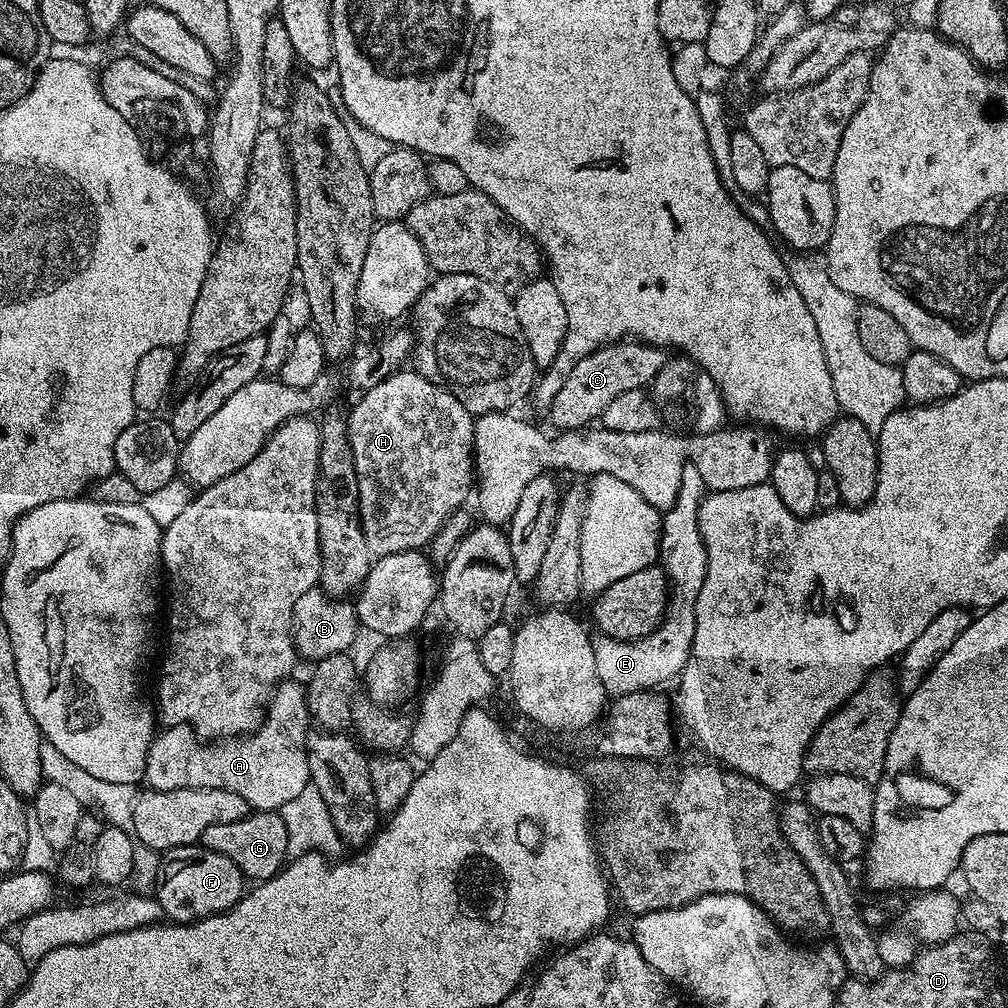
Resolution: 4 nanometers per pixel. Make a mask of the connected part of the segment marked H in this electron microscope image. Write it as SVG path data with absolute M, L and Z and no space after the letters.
M400 370L384 377L379 383L367 389L363 396L347 413L348 440L351 442L351 452L354 454L355 472L359 478L360 496L360 521L363 526L363 534L366 536L367 545L370 546L373 555L377 557L389 556L392 553L402 553L423 549L430 543L441 528L447 517L459 509L468 494L471 493L474 482L474 451L473 426L475 419L448 390L436 383L430 382L425 376L415 370L404 372Z

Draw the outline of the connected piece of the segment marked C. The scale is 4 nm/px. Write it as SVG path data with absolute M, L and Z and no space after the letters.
M633 340L617 341L594 350L566 373L562 390L558 390L558 398L554 398L552 405L546 409L546 416L552 419L553 429L556 430L587 429L593 422L599 421L602 410L606 410L618 394L651 385L665 361L665 349Z

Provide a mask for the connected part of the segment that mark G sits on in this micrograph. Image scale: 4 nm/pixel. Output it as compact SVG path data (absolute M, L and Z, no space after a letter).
M253 811L238 822L218 822L214 826L206 826L198 844L201 848L214 850L214 854L226 854L226 858L230 858L230 862L234 862L234 866L238 866L238 870L242 870L242 874L252 882L263 882L277 876L289 859L286 822L279 811Z

